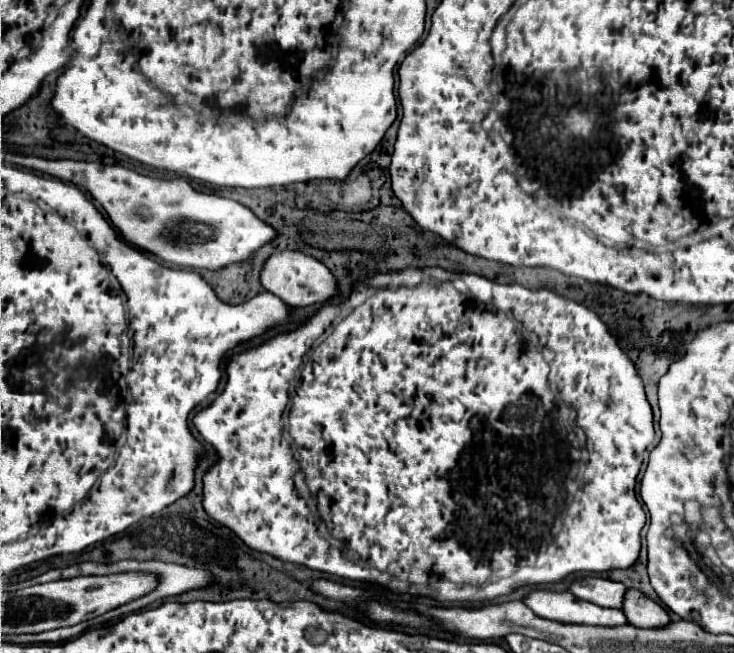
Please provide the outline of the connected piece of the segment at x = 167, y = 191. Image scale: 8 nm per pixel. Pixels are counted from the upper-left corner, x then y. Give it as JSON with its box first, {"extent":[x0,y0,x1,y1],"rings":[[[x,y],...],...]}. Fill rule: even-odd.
{"extent":[5,153,275,269],"rings":[[[7,153],[5,161],[11,165],[35,169],[41,173],[49,173],[55,179],[61,181],[71,181],[85,191],[89,191],[107,211],[111,223],[119,229],[123,239],[131,245],[137,245],[139,249],[145,249],[159,259],[173,263],[183,269],[221,269],[229,263],[235,261],[245,261],[249,259],[261,245],[271,241],[275,237],[275,229],[257,219],[245,205],[225,199],[219,195],[203,193],[191,187],[191,183],[183,177],[175,179],[159,179],[159,177],[147,177],[139,175],[131,169],[125,167],[113,167],[113,165],[103,165],[103,163],[87,163],[87,161],[69,161],[69,159],[46,159],[35,157],[35,155],[17,155],[17,153]]]}

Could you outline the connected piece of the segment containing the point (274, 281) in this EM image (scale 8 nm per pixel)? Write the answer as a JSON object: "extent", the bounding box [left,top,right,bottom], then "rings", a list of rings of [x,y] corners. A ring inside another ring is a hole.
{"extent":[261,249,337,307],"rings":[[[295,249],[277,251],[265,261],[265,265],[261,269],[261,285],[267,291],[271,291],[273,295],[277,295],[279,299],[283,299],[287,305],[293,305],[293,307],[325,303],[337,293],[335,277],[331,275],[331,271],[315,257],[311,257],[303,251],[295,251]]]}

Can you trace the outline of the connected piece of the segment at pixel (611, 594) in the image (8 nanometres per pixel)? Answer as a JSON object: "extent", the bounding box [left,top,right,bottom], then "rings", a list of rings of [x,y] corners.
{"extent":[571,577,627,609],"rings":[[[583,577],[583,579],[579,579],[571,585],[571,591],[575,593],[575,597],[591,601],[599,607],[621,609],[627,587],[623,583],[617,583],[617,581],[611,581],[611,579]]]}

